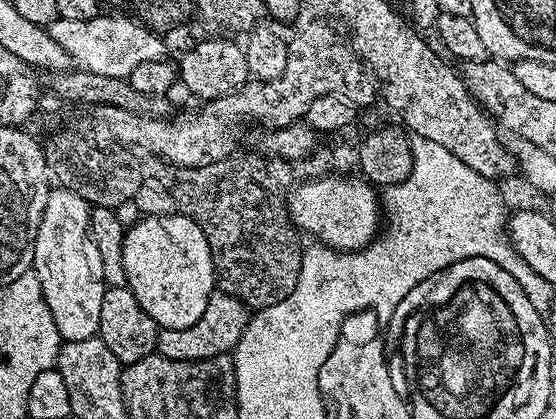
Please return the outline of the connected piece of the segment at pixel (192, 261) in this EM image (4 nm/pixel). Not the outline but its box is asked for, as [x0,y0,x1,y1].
[123,215,216,329]

